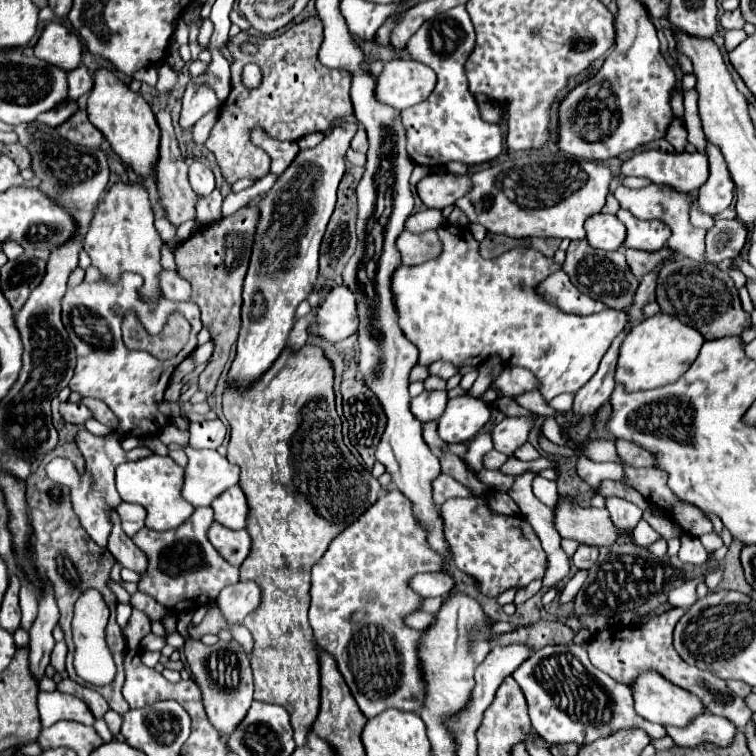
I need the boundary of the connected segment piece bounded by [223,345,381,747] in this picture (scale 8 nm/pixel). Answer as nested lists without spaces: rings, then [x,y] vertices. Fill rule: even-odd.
[[[303,345],[301,349],[285,347],[277,363],[273,363],[265,377],[257,379],[249,391],[233,395],[233,391],[225,389],[223,393],[223,415],[231,425],[227,459],[241,467],[239,485],[251,509],[247,531],[253,545],[241,565],[241,581],[253,579],[263,589],[261,605],[243,621],[255,641],[251,655],[255,699],[281,705],[289,711],[297,747],[307,743],[307,733],[319,713],[319,659],[313,647],[313,629],[307,621],[311,567],[323,557],[331,539],[361,517],[377,501],[381,491],[377,477],[373,477],[343,443],[333,381],[335,369],[325,357],[325,351],[317,345]]]

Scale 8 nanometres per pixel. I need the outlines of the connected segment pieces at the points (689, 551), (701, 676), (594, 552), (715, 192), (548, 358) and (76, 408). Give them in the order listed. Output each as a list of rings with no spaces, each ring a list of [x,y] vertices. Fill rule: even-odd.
[[[683,535],[681,537],[681,549],[679,549],[679,559],[683,563],[691,565],[703,565],[709,559],[709,553],[701,545],[701,541],[693,535]]]
[[[669,609],[661,615],[651,617],[641,627],[639,625],[633,625],[633,627],[631,625],[611,625],[611,627],[603,629],[587,643],[587,653],[589,653],[591,663],[597,669],[601,669],[603,673],[611,675],[615,681],[625,683],[625,685],[633,683],[637,679],[637,675],[643,675],[645,671],[657,671],[659,675],[669,679],[669,683],[697,695],[705,703],[709,713],[721,715],[721,717],[733,721],[739,729],[743,729],[745,723],[753,715],[753,711],[747,707],[745,699],[741,699],[739,695],[733,695],[733,691],[729,691],[727,683],[723,679],[715,677],[713,673],[687,665],[673,649],[671,635],[683,613],[685,613],[685,609]]]
[[[579,545],[579,549],[573,555],[573,563],[577,569],[589,569],[597,561],[599,549],[593,545]]]
[[[707,143],[707,157],[709,157],[709,179],[703,183],[703,187],[697,193],[699,209],[703,213],[721,213],[725,211],[733,201],[733,181],[729,175],[729,169],[725,167],[725,159],[721,151]]]
[[[441,225],[437,229],[439,239],[443,241],[443,251],[437,259],[429,259],[415,267],[397,267],[391,279],[393,301],[397,307],[397,321],[403,335],[417,345],[419,363],[431,365],[439,359],[453,363],[455,367],[477,365],[493,355],[497,355],[503,363],[511,363],[515,355],[515,365],[533,371],[533,375],[547,385],[547,399],[553,399],[561,393],[579,391],[597,371],[599,361],[609,349],[611,341],[625,329],[627,315],[623,311],[605,309],[599,313],[591,313],[585,317],[565,313],[553,303],[545,301],[537,293],[537,285],[547,279],[547,275],[561,269],[555,259],[545,257],[541,251],[529,247],[517,247],[505,251],[495,259],[483,259],[479,255],[479,243],[471,235],[469,227],[459,225]]]
[[[61,403],[61,415],[69,423],[79,423],[83,425],[87,419],[93,417],[93,413],[85,405],[75,405],[75,403]]]

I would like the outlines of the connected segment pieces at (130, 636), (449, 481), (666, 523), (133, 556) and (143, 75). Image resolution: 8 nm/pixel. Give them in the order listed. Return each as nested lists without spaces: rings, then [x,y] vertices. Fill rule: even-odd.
[[[133,609],[131,617],[129,617],[129,623],[125,625],[125,629],[121,629],[121,633],[125,635],[125,643],[129,649],[139,649],[139,643],[141,639],[149,633],[149,617],[143,613],[143,611],[137,611]]]
[[[441,473],[433,481],[433,501],[441,507],[451,497],[473,497],[473,495],[469,495],[469,487],[465,487],[463,483],[457,483],[451,475]]]
[[[645,511],[643,519],[647,519],[649,525],[667,541],[671,537],[681,537],[683,535],[683,531],[677,525],[673,525],[673,521],[669,517],[657,517],[657,515],[651,515],[651,511]]]
[[[113,509],[109,513],[111,517],[111,525],[113,525],[113,531],[109,535],[109,545],[107,549],[113,553],[113,557],[117,561],[123,563],[123,567],[127,569],[133,569],[137,573],[143,573],[147,569],[147,559],[145,559],[145,553],[133,543],[131,537],[125,535],[125,531],[121,529],[121,519],[117,515],[117,511]]]
[[[145,67],[145,69],[139,69],[133,77],[139,79],[139,81],[145,81],[147,85],[155,85],[157,83],[157,69],[155,67]]]

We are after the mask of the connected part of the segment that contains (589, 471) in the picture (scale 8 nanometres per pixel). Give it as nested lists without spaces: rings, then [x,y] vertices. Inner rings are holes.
[[[584,454],[580,455],[576,469],[581,479],[585,483],[589,483],[595,491],[601,485],[601,481],[605,481],[605,479],[617,479],[617,481],[623,479],[623,469],[617,463],[595,463]]]

